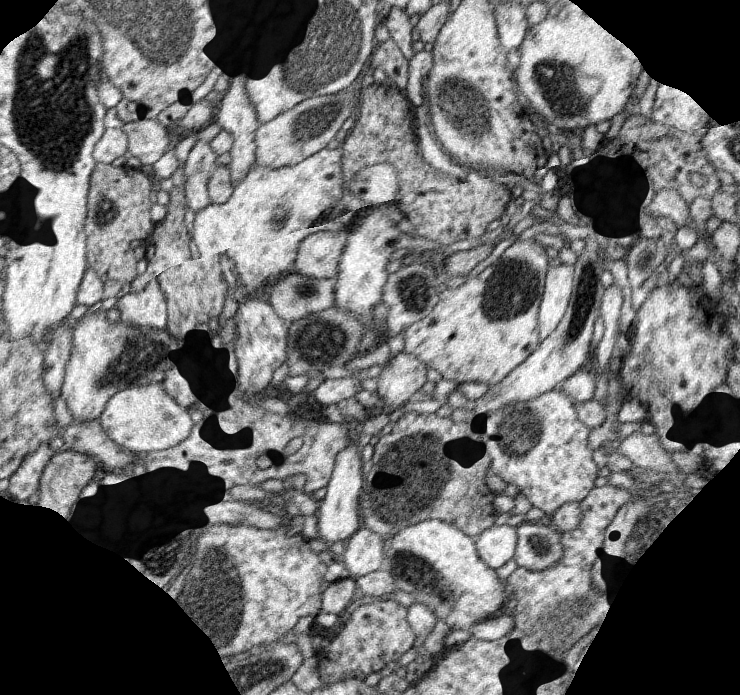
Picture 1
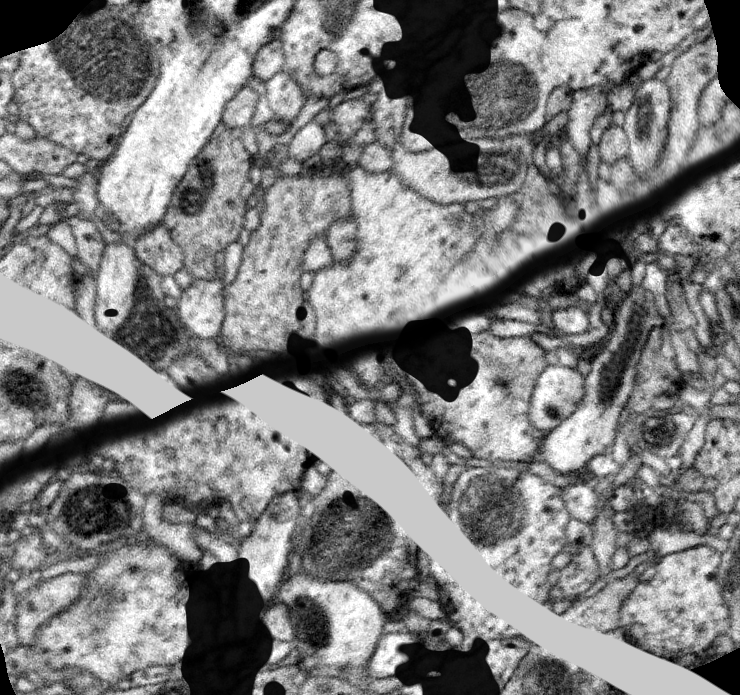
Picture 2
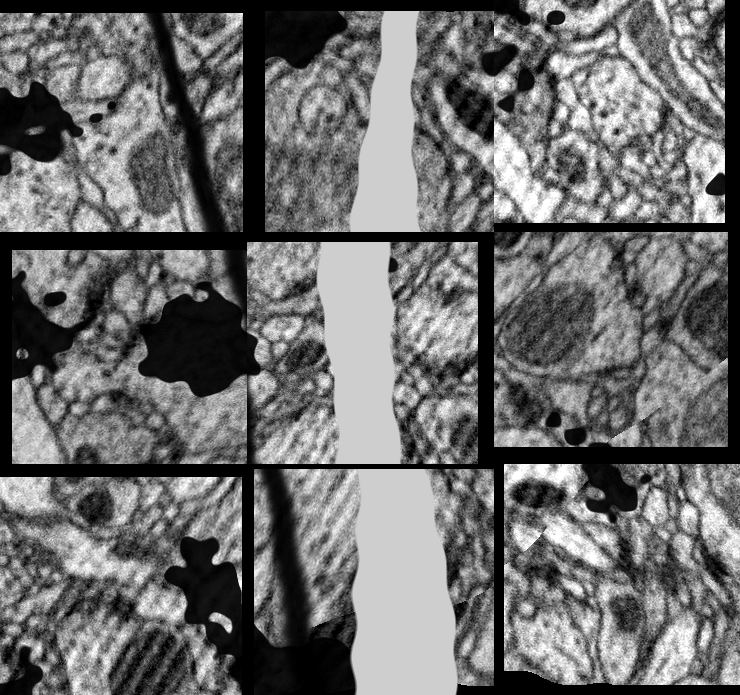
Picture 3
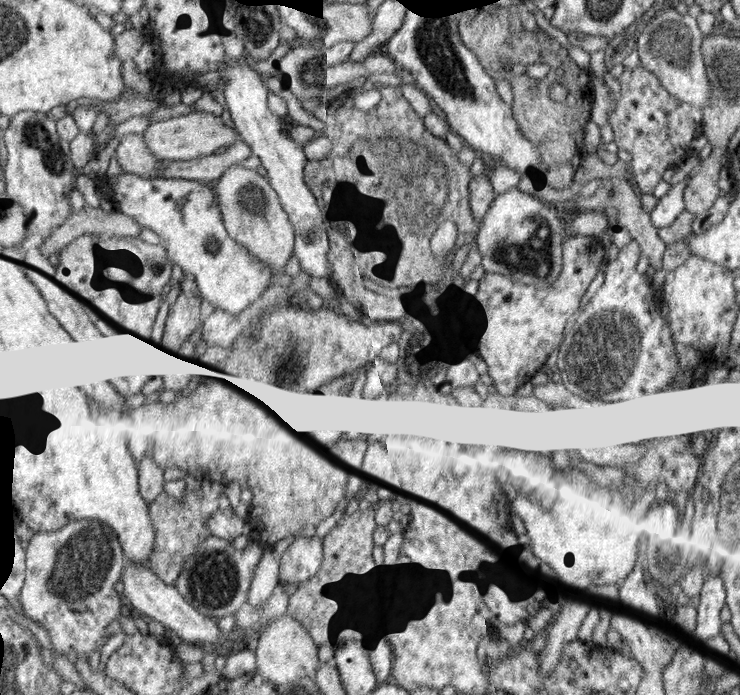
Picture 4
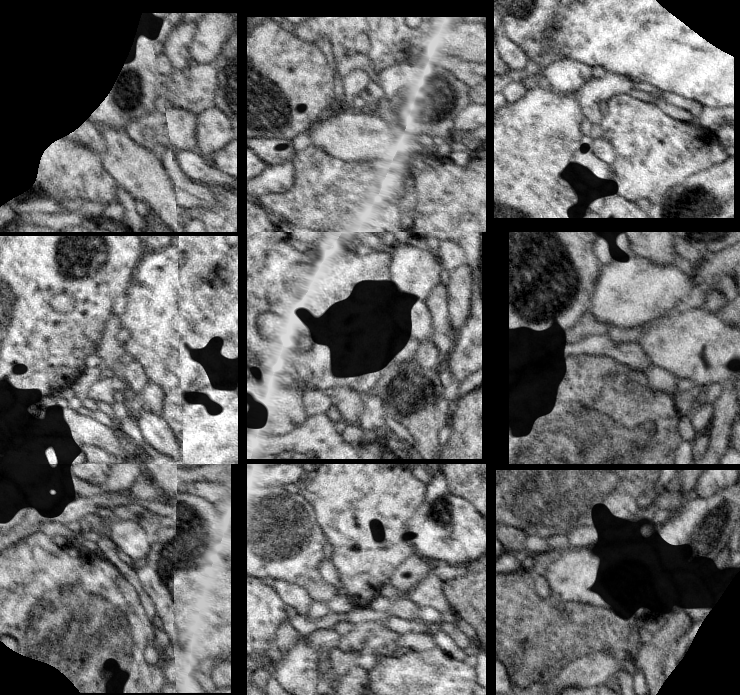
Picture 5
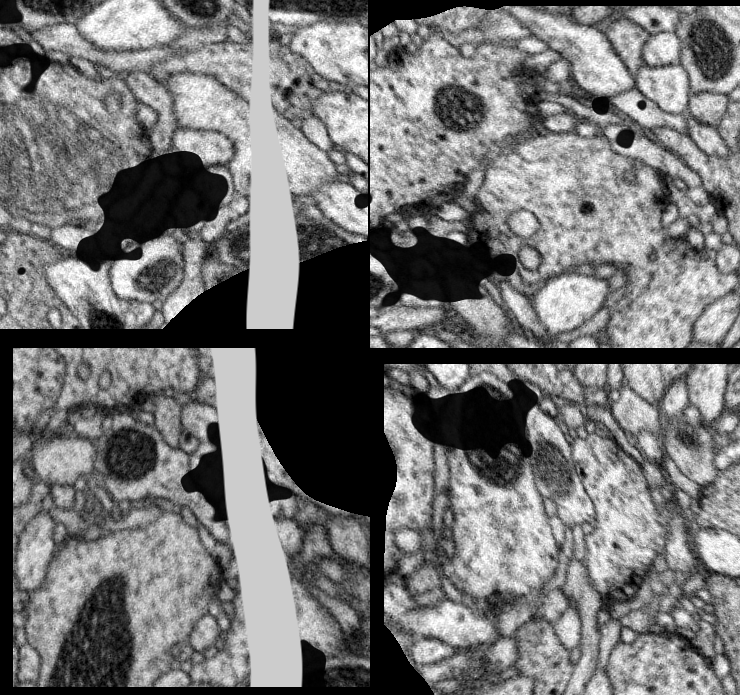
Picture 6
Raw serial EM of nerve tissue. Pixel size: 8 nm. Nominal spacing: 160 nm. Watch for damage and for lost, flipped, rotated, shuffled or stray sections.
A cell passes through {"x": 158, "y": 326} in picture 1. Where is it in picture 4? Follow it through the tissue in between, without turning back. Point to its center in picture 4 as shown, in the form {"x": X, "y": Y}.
{"x": 304, "y": 560}

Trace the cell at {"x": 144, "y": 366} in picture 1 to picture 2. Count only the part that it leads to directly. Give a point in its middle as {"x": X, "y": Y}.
{"x": 133, "y": 318}

